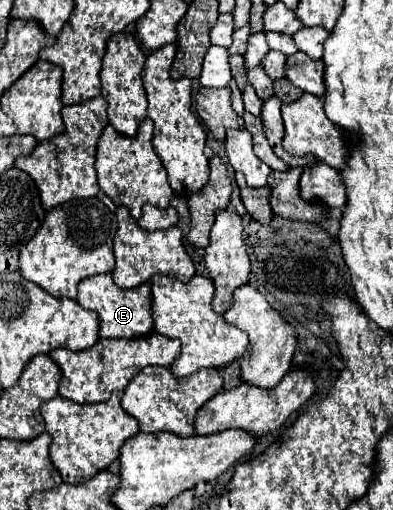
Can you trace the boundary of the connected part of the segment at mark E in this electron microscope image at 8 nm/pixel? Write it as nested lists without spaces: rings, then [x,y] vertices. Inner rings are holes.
[[[95,275],[87,277],[79,283],[77,301],[85,309],[93,309],[99,313],[99,337],[101,339],[135,339],[153,331],[151,317],[151,283],[143,283],[135,289],[121,289],[115,285],[113,275]]]

